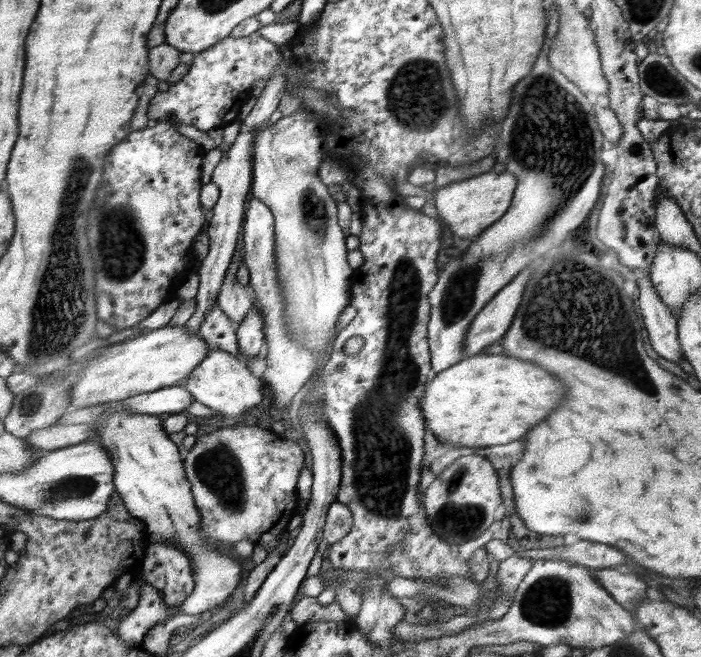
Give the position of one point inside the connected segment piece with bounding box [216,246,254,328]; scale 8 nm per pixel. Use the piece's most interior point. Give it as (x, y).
(233, 299)

